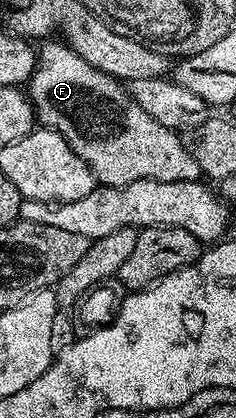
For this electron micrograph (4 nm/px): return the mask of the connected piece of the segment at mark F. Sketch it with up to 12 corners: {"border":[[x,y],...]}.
{"border":[[60,40],[26,95],[100,186],[194,182],[177,131]]}

